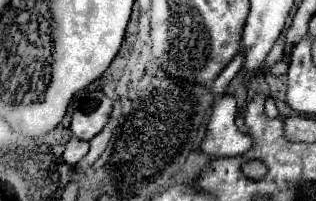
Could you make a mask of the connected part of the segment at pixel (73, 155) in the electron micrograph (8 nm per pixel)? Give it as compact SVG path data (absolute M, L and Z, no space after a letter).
M70 138L70 142L66 144L66 150L64 150L64 160L66 160L66 164L76 166L76 164L88 154L88 148L90 148L88 142L78 140L78 138Z

